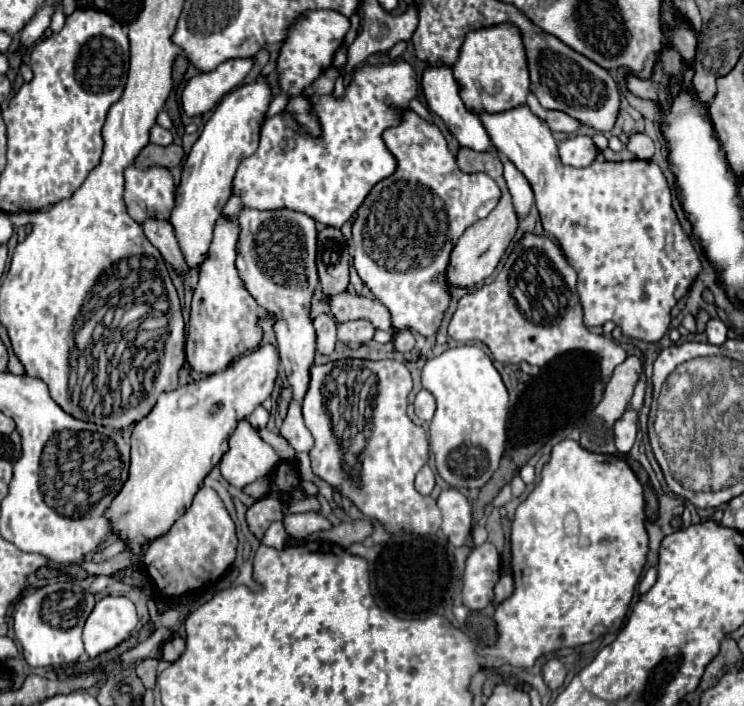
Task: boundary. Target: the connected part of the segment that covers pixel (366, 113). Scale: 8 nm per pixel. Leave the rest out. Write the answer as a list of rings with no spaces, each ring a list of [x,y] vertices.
[[[405,61],[381,65],[381,67],[363,67],[355,71],[351,85],[345,91],[343,99],[333,99],[331,95],[313,95],[313,107],[315,115],[321,117],[323,137],[313,139],[301,127],[291,119],[287,113],[279,113],[275,117],[269,117],[263,123],[263,135],[259,139],[259,147],[251,157],[245,157],[237,169],[235,181],[233,181],[233,195],[223,207],[223,215],[231,221],[239,217],[239,213],[245,209],[295,209],[311,215],[317,223],[323,223],[327,227],[341,227],[345,221],[353,217],[353,213],[359,209],[371,187],[391,175],[395,171],[395,159],[383,147],[381,133],[399,123],[397,113],[393,113],[391,107],[409,107],[409,101],[417,97],[417,75],[413,67]]]

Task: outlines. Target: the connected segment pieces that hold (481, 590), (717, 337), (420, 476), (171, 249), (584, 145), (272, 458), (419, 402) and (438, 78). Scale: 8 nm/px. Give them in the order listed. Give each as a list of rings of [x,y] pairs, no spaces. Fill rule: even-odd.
[[[493,543],[473,547],[463,571],[463,605],[479,611],[493,599],[493,585],[499,579],[499,553]]]
[[[719,317],[709,319],[705,333],[707,333],[707,341],[709,341],[709,343],[721,345],[721,343],[727,339],[727,323],[721,321]]]
[[[423,465],[421,471],[417,473],[417,479],[415,479],[415,489],[421,493],[421,495],[429,495],[435,487],[435,475],[433,471],[429,469],[429,465]]]
[[[147,219],[147,221],[143,221],[141,227],[145,231],[145,237],[161,251],[165,261],[169,261],[179,275],[187,273],[187,265],[183,263],[183,255],[179,251],[177,239],[173,235],[171,223],[167,219]]]
[[[577,135],[573,139],[565,139],[559,143],[559,157],[565,165],[571,167],[587,167],[597,157],[597,147],[591,137]]]
[[[239,421],[229,439],[229,451],[223,455],[219,469],[227,483],[237,489],[269,475],[279,463],[279,455],[269,443],[265,443],[257,429],[247,421]]]
[[[421,389],[415,397],[415,415],[429,423],[433,419],[433,413],[435,413],[435,397],[427,389]]]
[[[429,65],[425,71],[423,71],[423,77],[421,77],[421,89],[423,89],[423,95],[427,99],[427,105],[429,109],[439,115],[445,123],[445,127],[449,129],[449,133],[459,141],[459,145],[463,147],[471,147],[475,151],[487,151],[491,149],[491,139],[485,131],[485,127],[481,125],[479,121],[479,115],[475,115],[461,99],[459,95],[459,83],[457,79],[453,77],[453,67],[451,65]]]

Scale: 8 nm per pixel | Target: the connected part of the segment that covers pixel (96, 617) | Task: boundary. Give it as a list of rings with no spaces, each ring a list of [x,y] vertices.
[[[123,595],[99,599],[83,627],[87,655],[97,657],[99,653],[117,647],[131,635],[137,621],[137,609],[131,599]]]

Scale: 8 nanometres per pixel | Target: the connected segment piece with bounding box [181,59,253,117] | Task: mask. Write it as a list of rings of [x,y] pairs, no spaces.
[[[231,59],[219,65],[215,71],[199,73],[183,89],[181,105],[185,115],[199,117],[211,111],[223,95],[241,85],[243,77],[253,67],[253,59]]]

